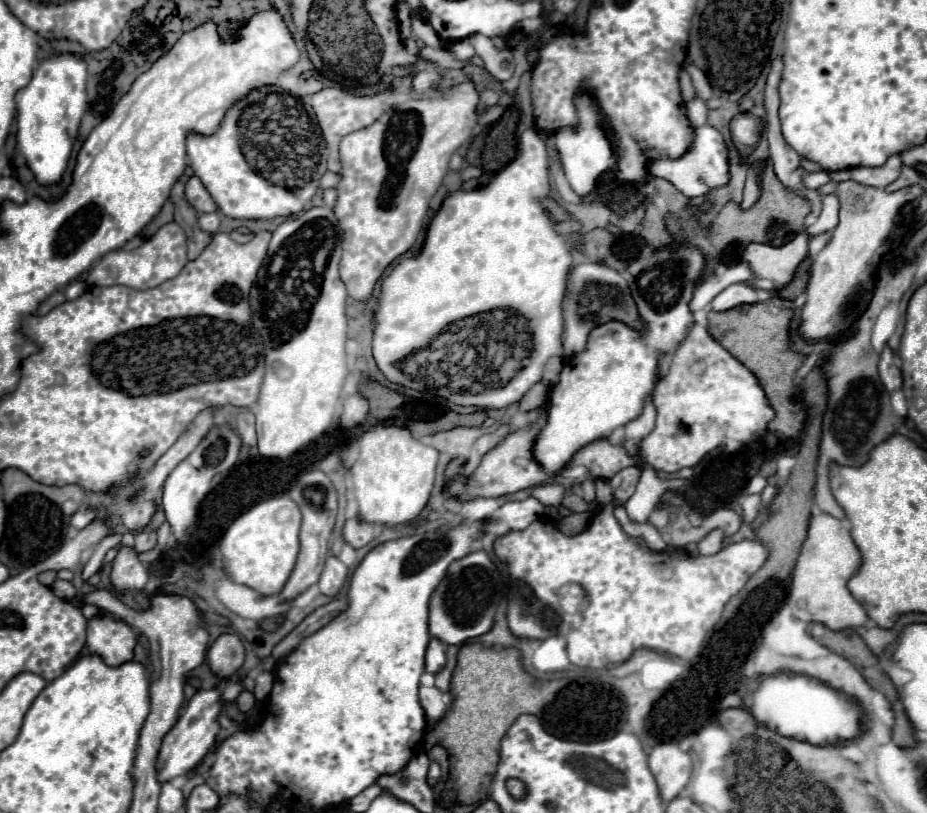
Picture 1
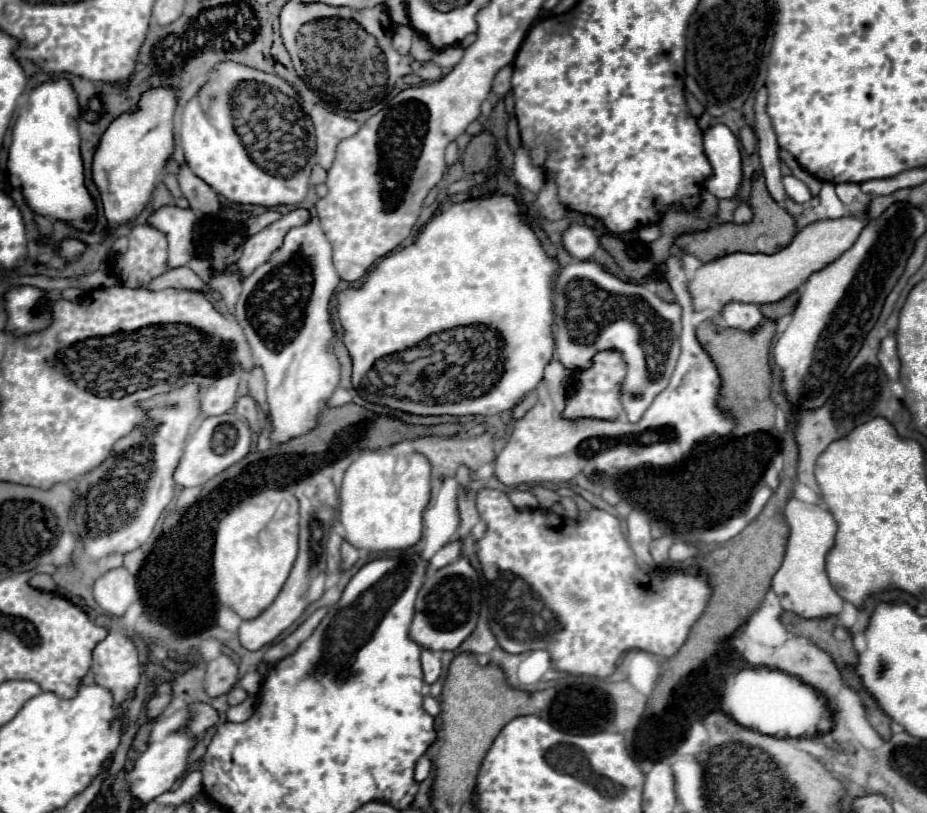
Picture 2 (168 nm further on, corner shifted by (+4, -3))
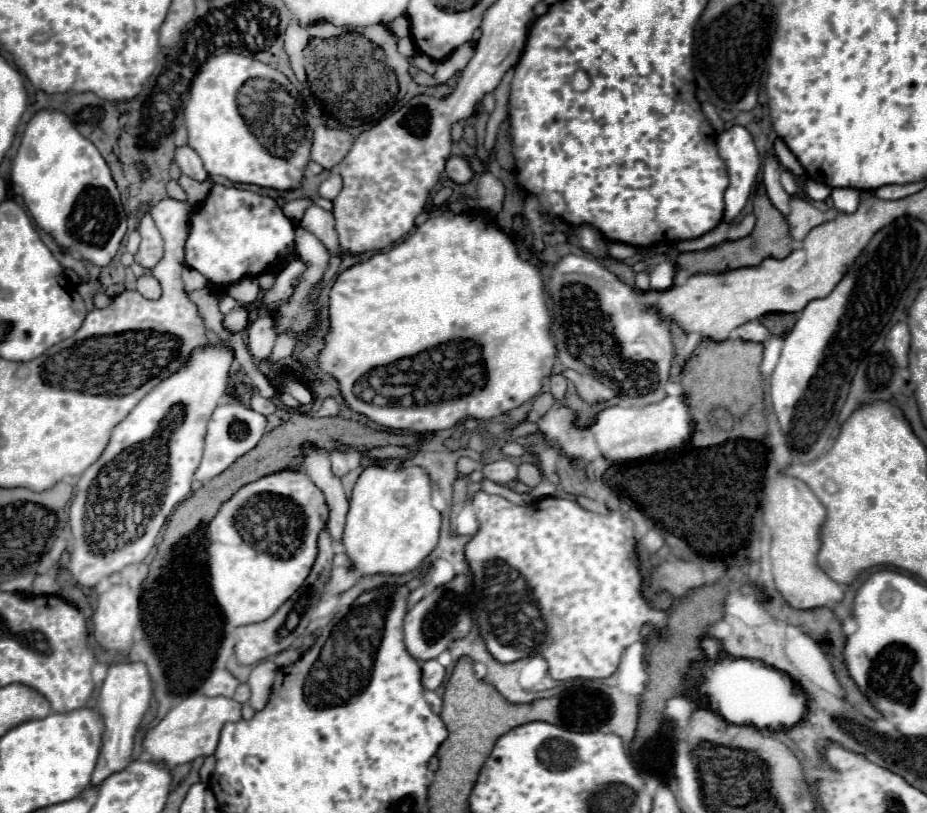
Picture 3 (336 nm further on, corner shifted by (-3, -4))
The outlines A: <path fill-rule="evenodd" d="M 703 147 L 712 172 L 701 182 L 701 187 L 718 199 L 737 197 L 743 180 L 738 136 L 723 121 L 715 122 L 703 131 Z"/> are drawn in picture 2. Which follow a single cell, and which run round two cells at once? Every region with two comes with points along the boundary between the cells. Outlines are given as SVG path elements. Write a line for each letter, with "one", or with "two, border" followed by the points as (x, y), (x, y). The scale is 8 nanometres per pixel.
A: one

